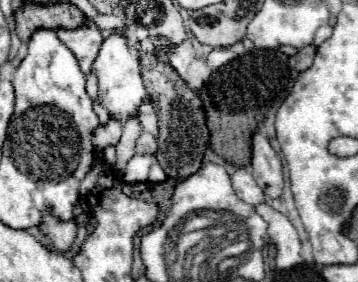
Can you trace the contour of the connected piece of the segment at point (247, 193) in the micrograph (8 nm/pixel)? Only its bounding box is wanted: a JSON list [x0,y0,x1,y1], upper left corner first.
[232,168,264,204]

